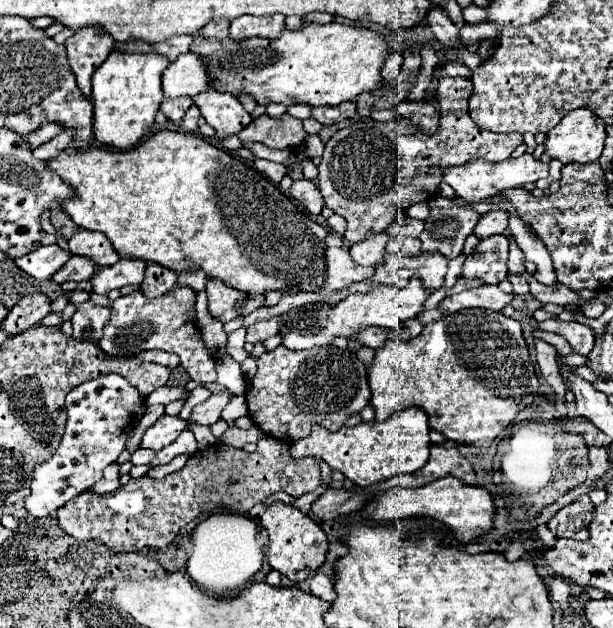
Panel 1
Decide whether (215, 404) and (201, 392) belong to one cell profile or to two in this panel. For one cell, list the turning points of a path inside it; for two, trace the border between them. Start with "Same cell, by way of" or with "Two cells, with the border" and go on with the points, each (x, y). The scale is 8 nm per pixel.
Two cells, with the border (186, 422), (187, 419), (190, 417), (193, 407), (195, 407), (196, 404), (203, 403), (203, 401), (206, 401), (212, 394)

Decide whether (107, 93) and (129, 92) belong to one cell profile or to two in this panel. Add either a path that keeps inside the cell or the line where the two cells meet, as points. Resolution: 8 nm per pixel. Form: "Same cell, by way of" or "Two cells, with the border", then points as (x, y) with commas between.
Same cell, by way of (117, 86)

